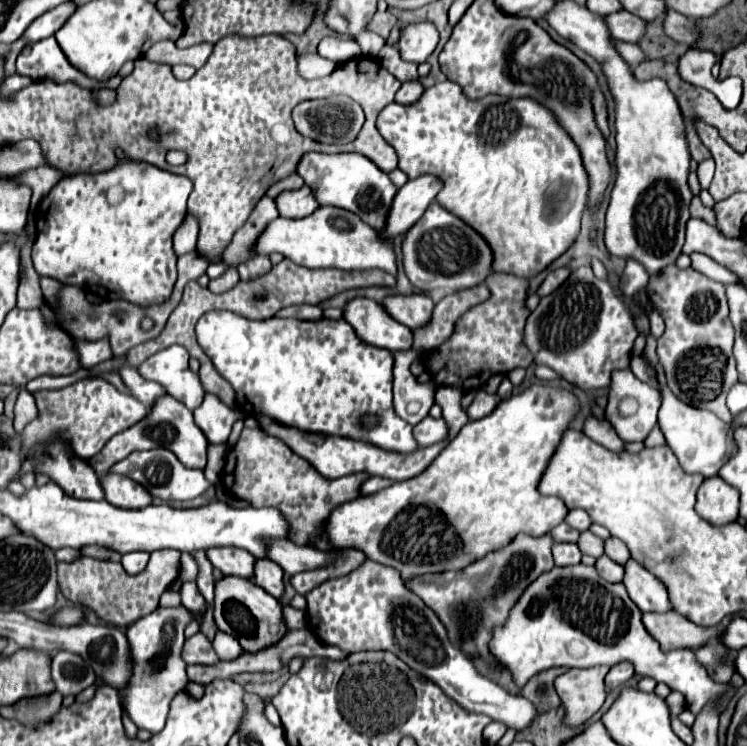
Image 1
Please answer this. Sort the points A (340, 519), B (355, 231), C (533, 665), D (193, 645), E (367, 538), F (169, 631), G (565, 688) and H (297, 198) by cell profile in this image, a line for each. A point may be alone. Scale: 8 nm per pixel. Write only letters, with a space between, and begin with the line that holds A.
A E
B
C
D
F
G
H

